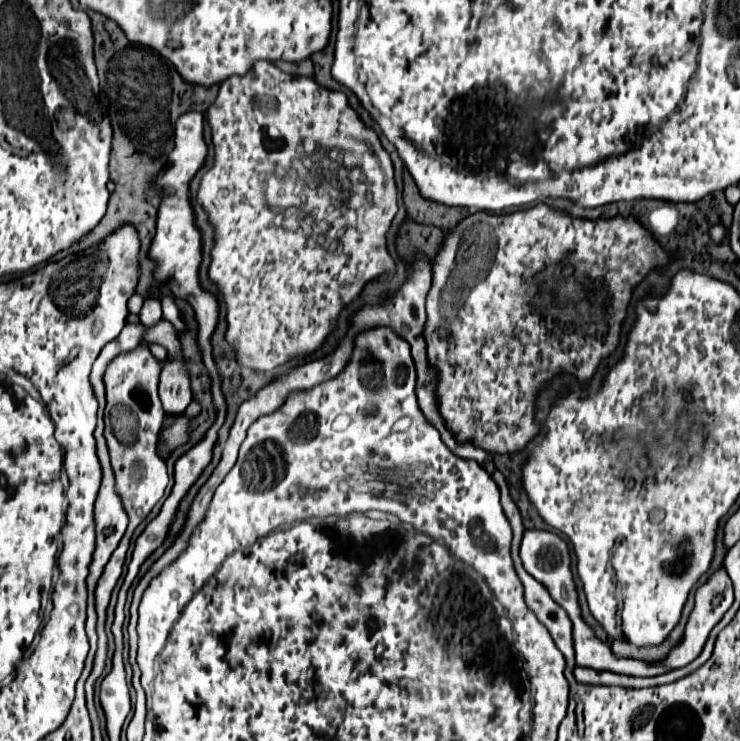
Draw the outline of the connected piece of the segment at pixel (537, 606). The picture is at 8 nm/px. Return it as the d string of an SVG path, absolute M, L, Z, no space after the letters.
M513 555L515 559L515 571L523 583L525 589L525 603L527 607L537 615L537 619L549 629L557 649L563 653L567 667L565 667L565 677L571 681L573 679L573 669L575 669L575 653L573 653L573 639L571 639L571 619L567 617L565 609L559 607L549 591L535 581L523 567L517 555Z

